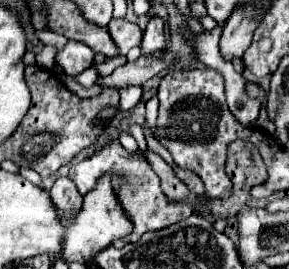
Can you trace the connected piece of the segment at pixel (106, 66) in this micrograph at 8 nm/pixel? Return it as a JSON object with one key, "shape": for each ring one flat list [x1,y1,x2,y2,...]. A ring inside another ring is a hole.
{"shape":[[114,56,114,58,106,58,102,64,92,64,94,68,96,68,96,72,100,74,100,76,110,76,118,66,122,66,122,64,126,64,126,58,124,56]]}

